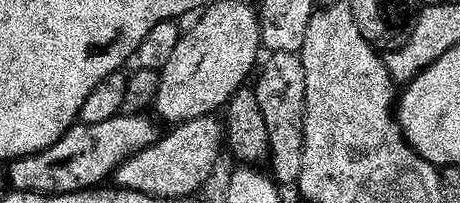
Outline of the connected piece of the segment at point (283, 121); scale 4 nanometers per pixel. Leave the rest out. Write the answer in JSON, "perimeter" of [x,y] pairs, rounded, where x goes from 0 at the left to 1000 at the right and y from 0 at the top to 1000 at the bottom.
{"perimeter":[[[589,261],[585,281],[587,310],[557,438],[565,532],[574,532],[574,591],[583,591],[591,872],[607,921],[646,921],[657,887],[665,749],[665,335],[643,266]]]}

